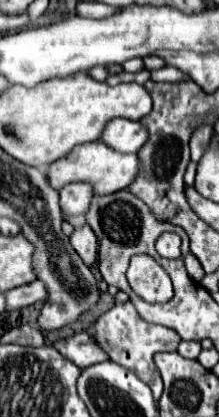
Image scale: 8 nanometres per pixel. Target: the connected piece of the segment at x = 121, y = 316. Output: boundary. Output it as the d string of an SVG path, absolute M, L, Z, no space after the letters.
M130 300L124 302L124 304L116 304L106 314L102 314L94 322L94 330L96 330L94 332L94 342L110 356L110 360L116 362L116 364L126 366L128 370L132 370L140 380L144 380L150 386L150 390L154 394L154 400L160 400L162 378L160 378L160 372L154 364L154 354L176 350L178 342L180 342L180 336L174 330L168 330L166 326L156 326L156 324L150 324L150 322L142 320Z

